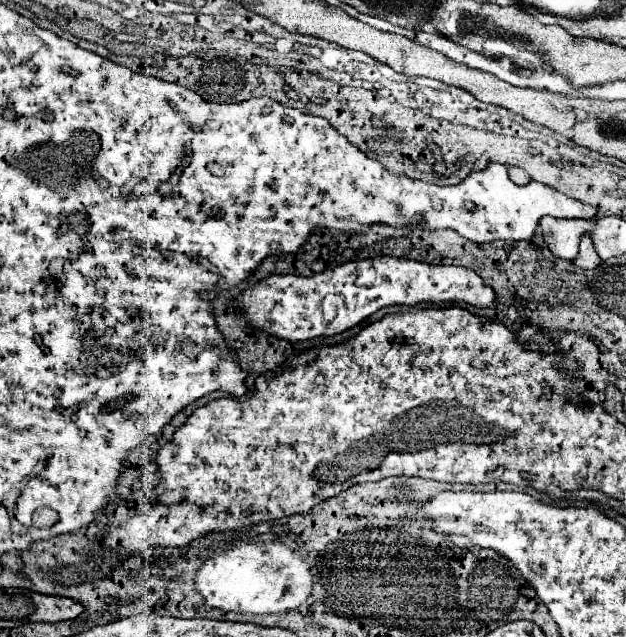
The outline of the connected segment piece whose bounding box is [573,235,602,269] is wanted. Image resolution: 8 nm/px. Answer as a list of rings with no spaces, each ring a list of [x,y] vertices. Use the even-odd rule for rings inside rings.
[[[584,235],[581,238],[579,254],[573,263],[582,269],[594,269],[602,263],[600,257],[594,253],[594,245],[592,245],[590,235]]]

